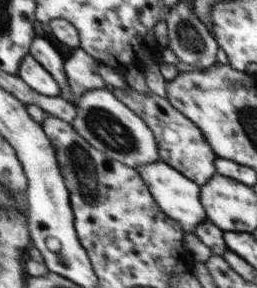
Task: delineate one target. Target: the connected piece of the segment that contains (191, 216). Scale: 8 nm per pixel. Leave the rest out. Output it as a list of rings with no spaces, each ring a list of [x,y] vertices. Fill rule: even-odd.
[[[161,160],[156,163],[147,163],[138,171],[160,209],[170,219],[177,221],[184,231],[194,232],[198,225],[207,219],[206,210],[200,203],[200,187],[194,181],[190,181],[189,178]]]

